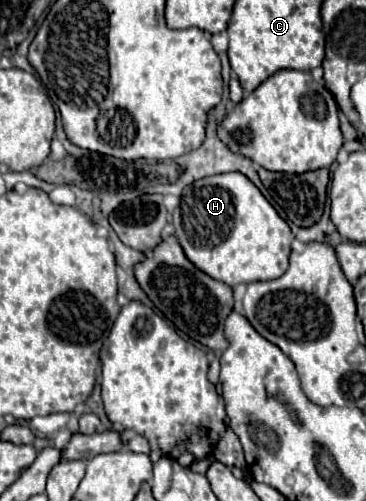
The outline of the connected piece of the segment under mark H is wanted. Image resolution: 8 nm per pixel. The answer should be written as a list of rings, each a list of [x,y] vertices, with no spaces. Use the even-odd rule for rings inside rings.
[[[229,172],[229,174],[217,174],[207,176],[183,190],[181,204],[173,212],[173,224],[175,224],[175,236],[185,252],[185,256],[207,276],[221,280],[229,286],[235,284],[249,284],[257,280],[275,280],[283,276],[283,272],[289,266],[289,252],[293,242],[293,232],[287,226],[287,222],[277,214],[277,210],[265,200],[265,196],[259,192],[259,188],[243,174]]]

